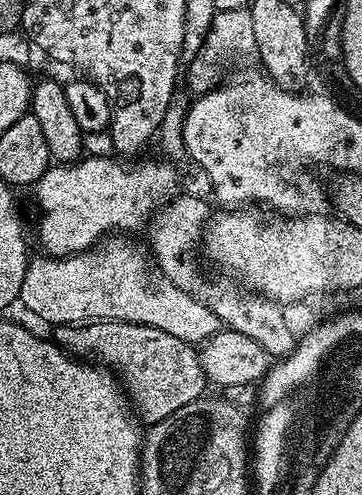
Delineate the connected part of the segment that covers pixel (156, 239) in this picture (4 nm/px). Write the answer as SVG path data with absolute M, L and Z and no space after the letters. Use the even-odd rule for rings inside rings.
M179 193L170 199L161 210L155 213L148 226L150 234L149 251L152 258L158 261L162 274L174 285L173 289L179 294L191 294L199 298L204 305L212 308L216 316L229 329L240 332L249 338L255 338L261 346L274 346L273 355L277 350L286 350L290 345L290 335L295 332L291 324L286 323L282 315L283 307L262 297L261 294L244 292L241 285L229 286L226 282L206 282L198 262L194 259L194 245L202 238L202 225L210 210L202 198L194 194ZM154 252L154 254L153 254Z

